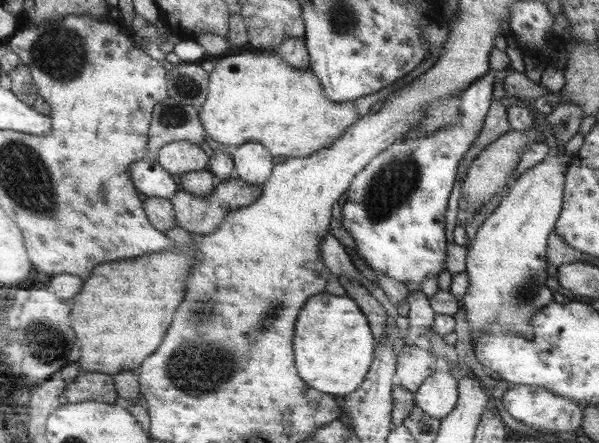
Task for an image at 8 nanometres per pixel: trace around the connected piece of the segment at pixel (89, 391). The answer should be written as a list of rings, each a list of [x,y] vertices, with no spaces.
[[[81,371],[78,378],[66,385],[62,392],[69,403],[94,400],[106,403],[119,402],[114,375],[95,371]]]

